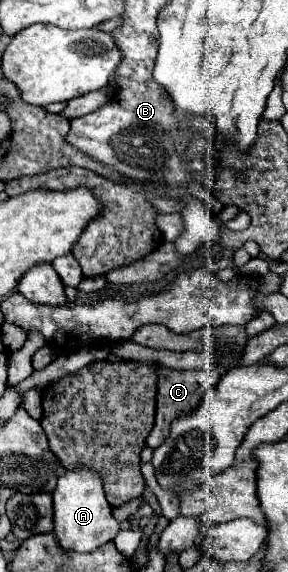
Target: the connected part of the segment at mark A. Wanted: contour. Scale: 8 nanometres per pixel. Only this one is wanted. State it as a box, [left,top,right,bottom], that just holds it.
[52,469,120,553]

